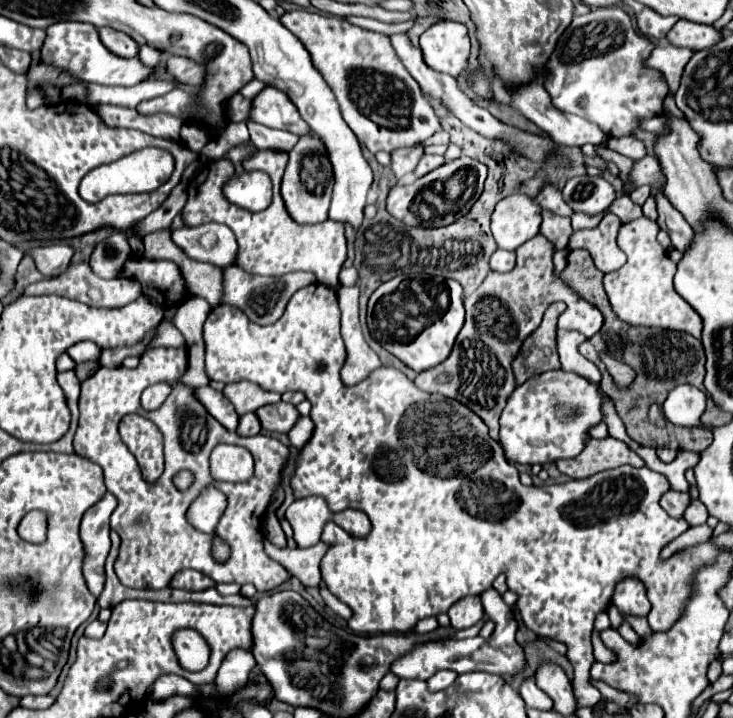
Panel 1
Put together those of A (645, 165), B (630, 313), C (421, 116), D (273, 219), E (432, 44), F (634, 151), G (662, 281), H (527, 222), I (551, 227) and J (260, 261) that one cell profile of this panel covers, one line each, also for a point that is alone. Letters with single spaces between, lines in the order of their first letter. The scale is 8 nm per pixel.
A
B G
C
D J
E
F
H
I

